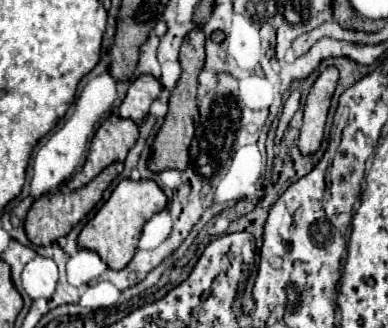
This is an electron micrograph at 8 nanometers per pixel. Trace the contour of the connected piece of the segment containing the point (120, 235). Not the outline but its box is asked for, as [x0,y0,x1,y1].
[78,180,166,270]

